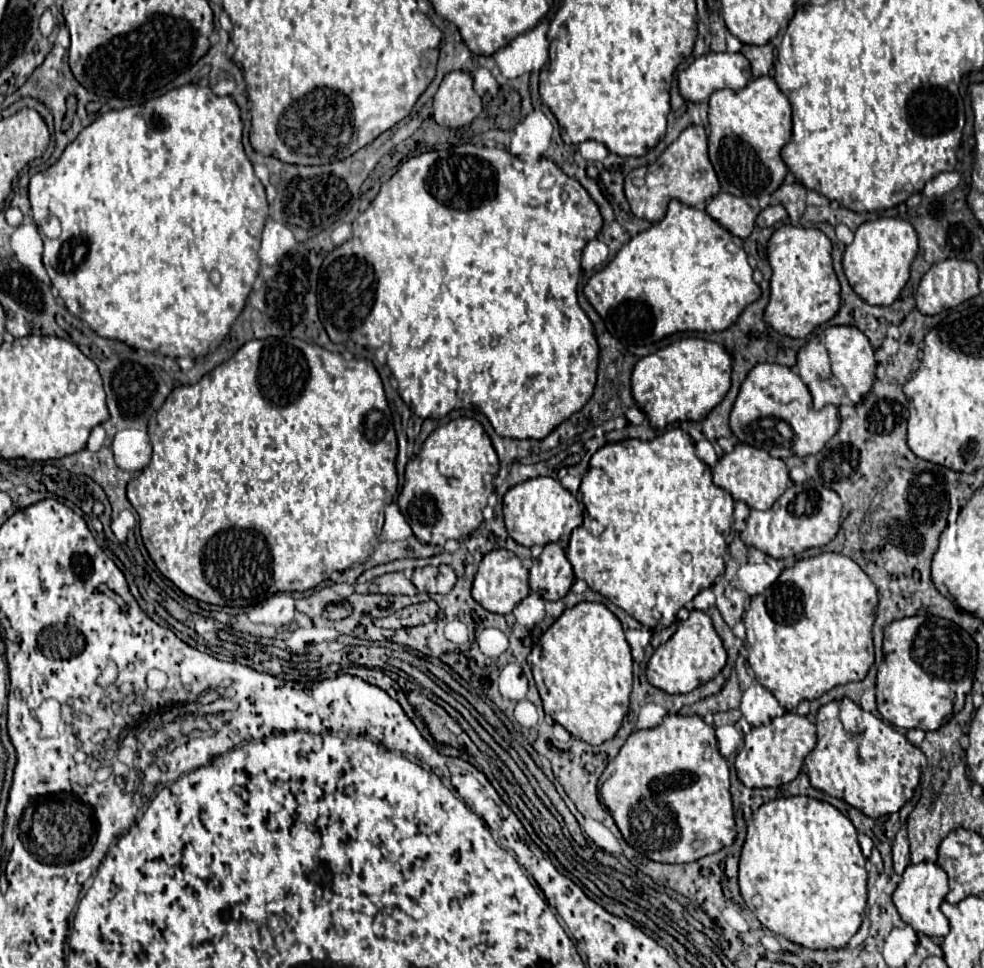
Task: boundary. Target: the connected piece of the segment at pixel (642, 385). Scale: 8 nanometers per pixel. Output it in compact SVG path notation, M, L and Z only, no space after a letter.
M685 337L643 359L633 369L633 399L647 415L651 429L675 421L703 421L721 403L731 385L731 355L713 341Z

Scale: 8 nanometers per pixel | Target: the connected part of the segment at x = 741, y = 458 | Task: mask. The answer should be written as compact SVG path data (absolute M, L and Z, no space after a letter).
M735 445L731 453L725 453L713 467L713 481L717 487L731 493L735 501L743 501L751 509L769 509L789 485L789 469L783 459L771 457L767 451L751 445Z

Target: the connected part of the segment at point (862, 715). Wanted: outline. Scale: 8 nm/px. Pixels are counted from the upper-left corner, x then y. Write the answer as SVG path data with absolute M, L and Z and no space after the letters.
M849 697L821 705L815 725L817 745L805 757L807 775L815 789L843 799L867 817L895 813L913 797L927 761L921 749L909 745L903 733L863 711Z

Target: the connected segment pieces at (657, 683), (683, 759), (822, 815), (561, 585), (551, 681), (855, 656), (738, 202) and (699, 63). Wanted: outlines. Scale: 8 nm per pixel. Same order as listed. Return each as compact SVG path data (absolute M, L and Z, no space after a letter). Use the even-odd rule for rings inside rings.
M693 609L689 617L679 623L675 635L667 643L655 649L655 653L647 663L645 675L653 687L665 693L689 693L699 685L717 677L719 671L725 667L725 661L727 661L727 653L723 649L719 635L713 629L711 617L703 611Z
M667 715L663 719L661 725L653 727L653 729L643 729L643 731L633 731L629 735L629 739L625 741L625 745L621 747L621 751L617 753L617 757L607 765L607 769L603 771L601 779L599 779L599 795L603 805L609 809L609 813L613 815L623 839L641 855L645 855L651 861L659 861L659 863L691 863L697 861L705 855L711 855L719 849L723 849L725 845L731 845L735 839L735 819L733 819L733 805L731 805L731 793L729 793L729 765L725 761L725 757L717 751L717 739L715 739L715 729L711 725L707 725L701 717L697 715ZM711 747L713 757L709 761L703 759L705 749Z
M811 797L767 801L747 827L739 887L753 915L773 933L807 949L843 947L865 919L867 871L849 817Z
M557 543L543 547L543 553L533 559L529 587L537 595L549 601L563 599L575 581L571 563L565 557L565 551Z
M585 601L575 605L573 609L565 609L563 615L545 631L545 635L541 635L527 661L533 671L543 709L555 723L563 725L573 737L589 745L601 745L603 741L615 737L629 711L633 658L619 619L603 603Z
M821 553L817 557L811 557L811 559L801 559L797 561L793 567L785 569L777 583L773 583L765 593L757 595L751 599L751 607L747 610L743 617L743 623L745 623L745 629L747 629L747 637L745 637L745 645L747 645L747 661L755 673L755 679L769 691L773 691L775 699L787 709L787 711L793 711L803 699L807 701L813 701L817 697L821 697L823 693L827 693L829 689L837 687L837 685L845 685L845 683L851 683L851 681L861 681L869 667L873 665L873 621L875 621L875 611L877 611L877 589L873 585L873 581L861 571L861 567L851 561L849 557L845 555L839 555L839 553Z
M719 193L707 203L705 211L731 235L747 239L755 227L755 217L759 215L761 207L755 197L735 197L729 193Z
M707 53L677 75L685 101L701 103L717 89L743 89L751 81L751 65L741 53Z

